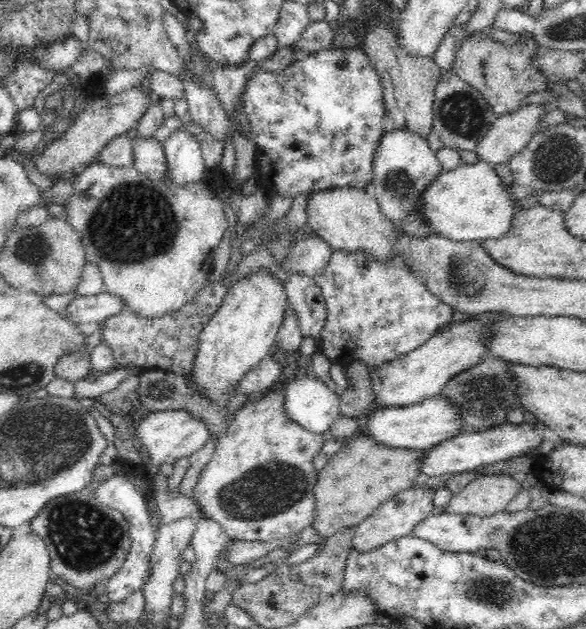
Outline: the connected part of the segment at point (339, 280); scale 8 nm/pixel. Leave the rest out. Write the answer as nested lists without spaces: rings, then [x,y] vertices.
[[[332,251],[328,266],[315,276],[315,281],[321,288],[328,309],[324,330],[318,338],[317,351],[340,365],[356,361],[375,370],[379,365],[387,364],[430,341],[430,337],[448,328],[457,315],[450,305],[440,302],[424,282],[412,274],[412,267],[405,257],[378,262],[365,251]]]

